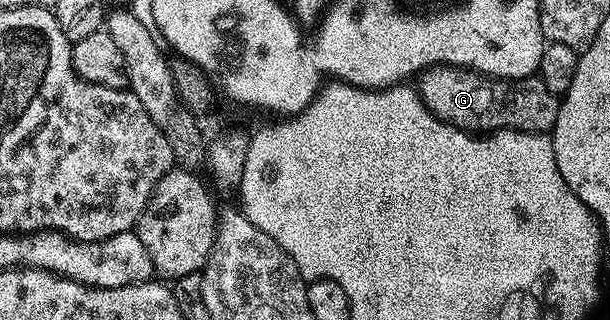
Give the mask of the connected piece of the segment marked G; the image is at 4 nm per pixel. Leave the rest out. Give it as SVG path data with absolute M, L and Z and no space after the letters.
M458 64L431 65L429 69L422 70L417 74L416 88L418 96L433 117L438 117L445 125L464 129L471 135L489 135L500 129L518 129L522 133L550 133L556 123L560 104L559 94L548 91L542 78L537 75L508 81L504 77L490 77L486 73L465 69Z

